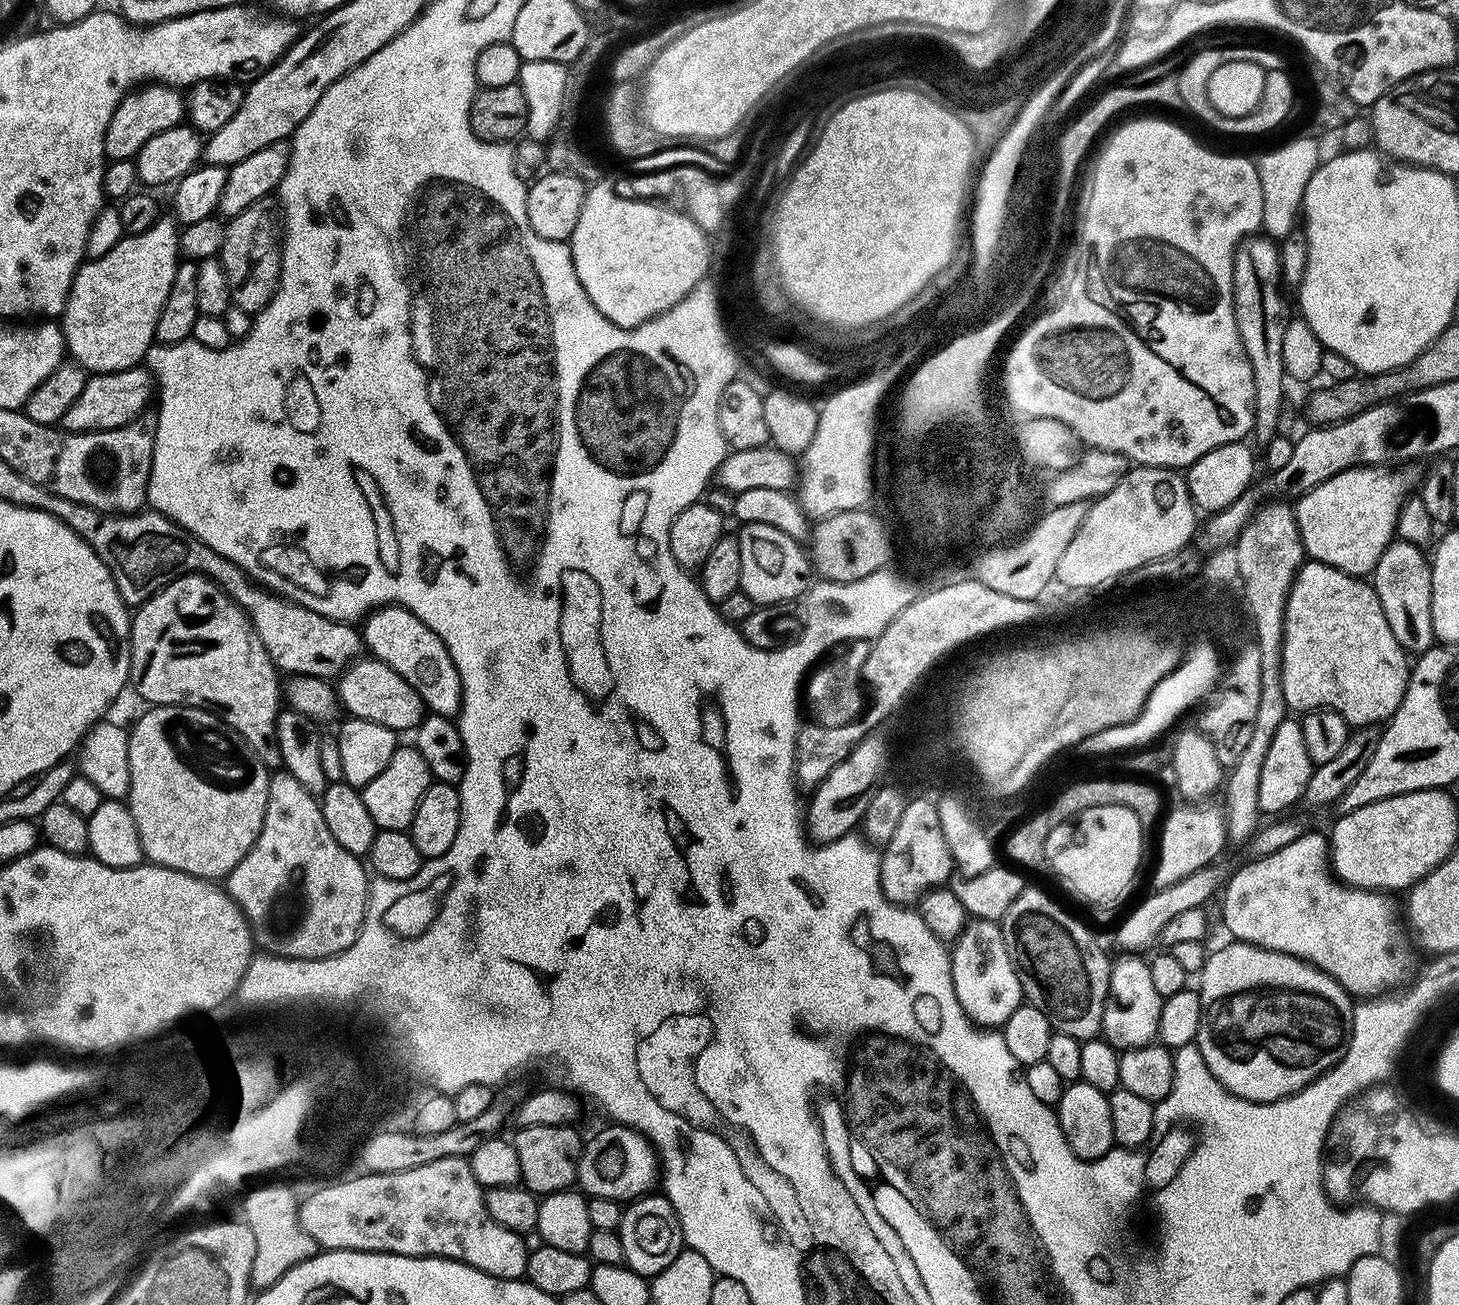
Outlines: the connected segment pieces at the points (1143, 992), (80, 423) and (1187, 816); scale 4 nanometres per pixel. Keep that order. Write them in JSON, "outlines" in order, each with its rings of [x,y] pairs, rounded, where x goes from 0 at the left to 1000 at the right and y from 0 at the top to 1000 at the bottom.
{"outlines":[[[[770,731],[762,739],[759,767],[757,772],[756,796],[763,803],[779,803],[790,799],[793,796],[794,780],[798,770],[794,758],[788,750],[787,736],[781,731]]],[[[94,280],[83,285],[73,285],[61,287],[56,302],[51,307],[51,311],[45,314],[42,327],[45,331],[75,331],[79,328],[86,328],[99,318],[99,313],[106,307],[106,289],[101,281]]],[[[814,615],[812,619],[806,619],[798,625],[795,638],[795,660],[790,670],[790,678],[792,680],[805,679],[813,670],[818,670],[818,667],[824,667],[828,662],[836,660],[836,652],[842,646],[842,634],[839,631],[839,620],[831,617],[831,615]]]]}

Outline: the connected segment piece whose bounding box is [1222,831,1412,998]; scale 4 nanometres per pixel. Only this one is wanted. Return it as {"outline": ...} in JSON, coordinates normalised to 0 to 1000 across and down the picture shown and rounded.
{"outline":[[[894,637],[887,645],[884,645],[884,648],[879,648],[879,651],[873,651],[873,654],[870,654],[864,659],[858,657],[855,661],[856,662],[851,663],[845,671],[844,669],[843,674],[838,684],[838,687],[839,687],[839,708],[842,710],[842,714],[844,716],[842,718],[845,721],[861,723],[864,726],[870,726],[882,733],[888,733],[890,736],[900,739],[901,742],[906,743],[910,748],[918,753],[924,759],[924,762],[927,765],[940,765],[944,762],[951,762],[958,756],[962,755],[960,753],[965,748],[965,741],[968,739],[968,730],[965,727],[966,717],[964,713],[963,706],[961,704],[960,693],[960,696],[957,693],[958,687],[940,680],[925,680],[916,674],[912,664],[912,644],[908,638],[907,641],[905,638]]]}

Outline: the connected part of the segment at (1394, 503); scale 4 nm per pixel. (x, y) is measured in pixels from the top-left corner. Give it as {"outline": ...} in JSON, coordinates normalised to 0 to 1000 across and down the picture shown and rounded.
{"outline":[[[933,357],[931,359],[923,359],[917,363],[914,363],[909,369],[906,369],[903,372],[901,372],[897,377],[893,378],[890,381],[891,383],[887,388],[887,393],[888,397],[888,405],[891,408],[891,415],[894,417],[894,424],[899,428],[914,434],[917,437],[920,437],[924,441],[931,441],[933,443],[937,442],[941,438],[942,432],[947,427],[948,422],[950,421],[951,417],[953,417],[957,411],[957,398],[960,394],[960,389],[962,384],[966,382],[966,377],[965,373],[967,372],[968,368],[965,365],[962,365],[960,362],[956,362],[956,358],[954,357]]]}

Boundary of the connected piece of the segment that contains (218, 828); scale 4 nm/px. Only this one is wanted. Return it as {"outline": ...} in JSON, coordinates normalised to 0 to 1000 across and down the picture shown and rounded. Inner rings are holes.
{"outline":[[[110,539],[101,543],[101,546],[97,550],[88,562],[88,570],[88,607],[86,615],[89,624],[93,631],[93,635],[96,640],[96,648],[99,650],[99,656],[103,661],[110,663],[110,665],[119,665],[121,668],[127,668],[129,671],[133,671],[136,674],[143,676],[150,675],[156,673],[166,661],[166,657],[173,651],[177,639],[181,632],[182,627],[182,618],[184,617],[184,599],[185,597],[185,589],[177,581],[177,578],[171,572],[163,559],[160,559],[154,552],[151,551],[147,546],[143,546],[141,543],[130,543],[125,539]]]}

